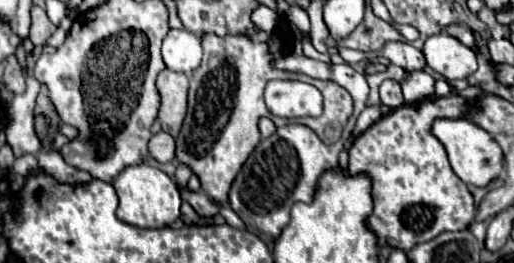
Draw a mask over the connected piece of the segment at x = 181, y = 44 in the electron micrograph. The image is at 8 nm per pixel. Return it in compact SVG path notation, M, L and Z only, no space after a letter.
M169 29L169 33L163 39L161 53L169 69L175 69L187 75L191 75L199 67L203 57L199 39L189 29Z

